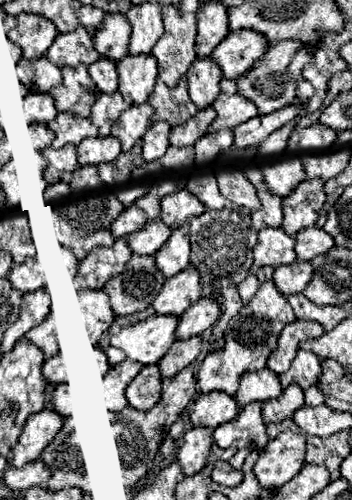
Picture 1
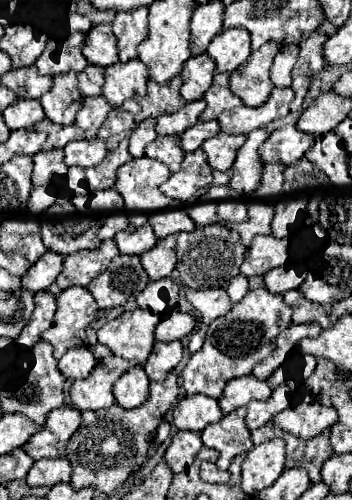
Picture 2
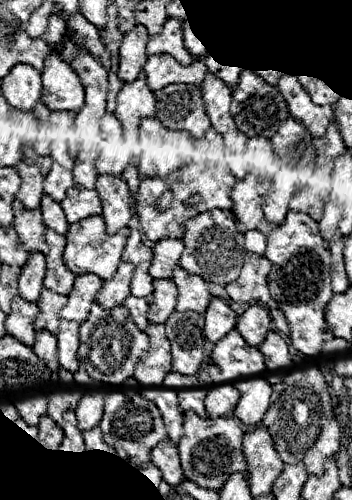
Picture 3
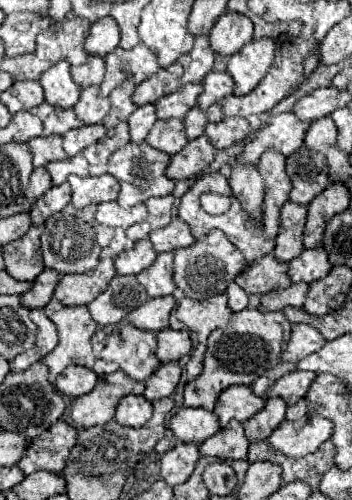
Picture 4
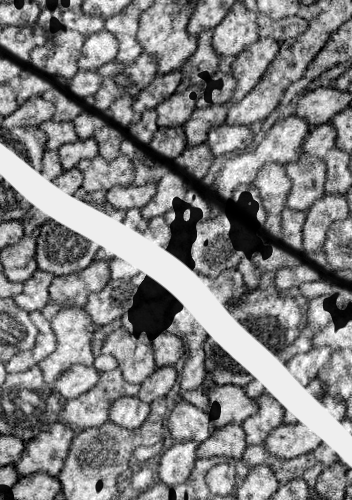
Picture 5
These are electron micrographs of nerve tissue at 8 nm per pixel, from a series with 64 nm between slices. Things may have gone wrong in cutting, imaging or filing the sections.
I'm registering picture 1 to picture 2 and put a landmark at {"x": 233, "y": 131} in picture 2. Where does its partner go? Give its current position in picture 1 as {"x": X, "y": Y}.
{"x": 247, "y": 141}

